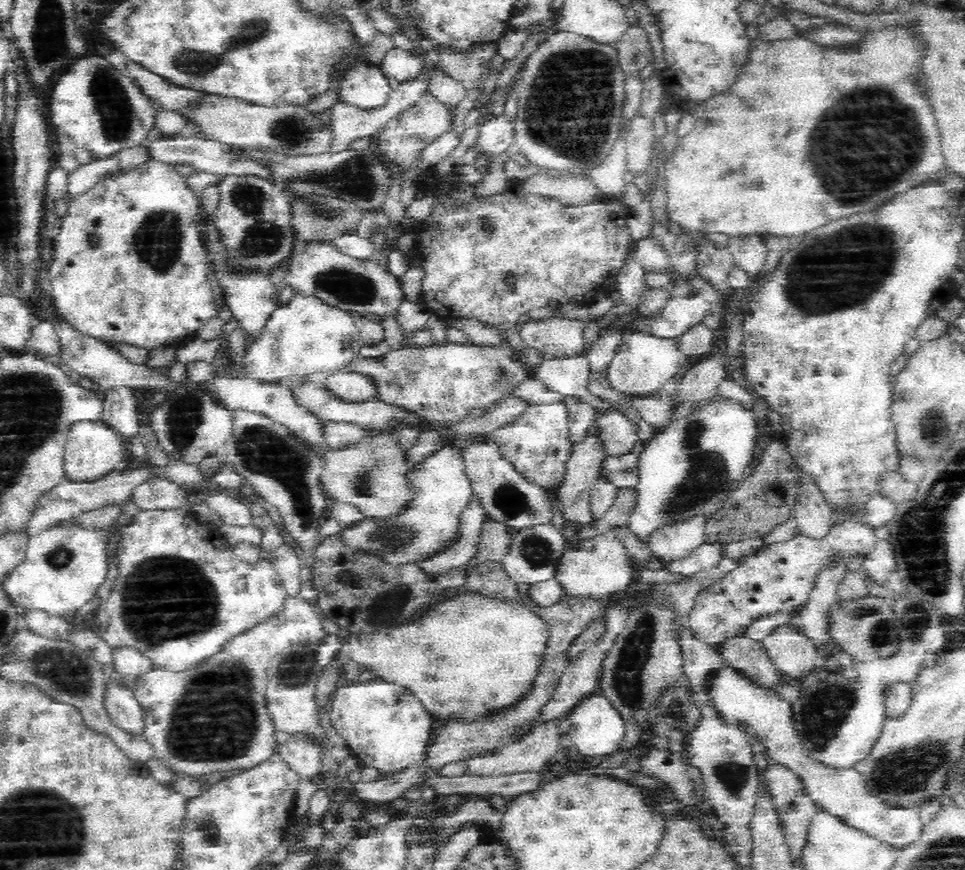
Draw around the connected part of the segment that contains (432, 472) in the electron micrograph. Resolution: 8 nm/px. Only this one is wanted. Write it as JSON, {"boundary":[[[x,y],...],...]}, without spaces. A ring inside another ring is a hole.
{"boundary":[[[453,444],[442,447],[426,457],[422,466],[409,473],[409,477],[418,489],[418,496],[412,505],[401,515],[389,519],[367,517],[358,524],[341,530],[341,536],[351,548],[365,550],[392,565],[420,565],[456,536],[460,522],[458,516],[473,496],[471,481],[464,467],[464,450]]]}

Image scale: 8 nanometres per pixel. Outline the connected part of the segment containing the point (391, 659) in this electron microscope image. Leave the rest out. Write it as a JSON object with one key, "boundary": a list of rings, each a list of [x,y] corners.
{"boundary":[[[464,591],[458,593],[457,596],[444,596],[440,602],[436,602],[436,606],[432,606],[428,612],[422,614],[421,619],[412,622],[412,624],[400,624],[394,628],[376,628],[374,632],[360,632],[360,634],[351,634],[346,638],[346,642],[337,652],[337,658],[340,662],[347,663],[349,660],[358,662],[362,667],[370,670],[376,677],[384,679],[388,682],[393,682],[407,688],[420,702],[428,712],[431,712],[434,719],[444,722],[458,721],[460,723],[471,723],[485,719],[487,716],[495,715],[497,712],[504,709],[518,706],[528,696],[532,690],[532,668],[539,670],[539,666],[543,661],[547,642],[549,641],[549,628],[547,622],[540,618],[529,604],[524,604],[520,600],[508,600],[503,596],[486,596],[479,592]]]}

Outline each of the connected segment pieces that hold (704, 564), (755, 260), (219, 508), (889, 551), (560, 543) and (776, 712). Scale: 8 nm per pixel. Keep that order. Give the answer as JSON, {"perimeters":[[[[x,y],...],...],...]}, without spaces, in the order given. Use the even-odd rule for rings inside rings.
{"perimeters":[[[[704,543],[691,550],[688,557],[665,564],[664,566],[672,573],[679,573],[682,580],[694,576],[696,572],[712,569],[719,565],[725,554],[722,544]]],[[[761,234],[732,236],[728,248],[735,260],[735,266],[745,270],[752,278],[763,269],[768,248]]],[[[217,493],[198,500],[203,500],[210,509],[214,510],[224,525],[248,526],[253,524],[249,501],[239,495],[226,496],[226,494]]],[[[889,539],[876,540],[874,548],[865,556],[864,571],[876,585],[883,585],[890,572],[897,571],[895,550]]],[[[532,524],[526,528],[520,528],[512,537],[510,548],[506,557],[502,560],[506,574],[515,583],[524,585],[536,584],[554,578],[559,557],[563,554],[566,538],[556,526],[548,524]]],[[[728,666],[717,670],[711,678],[707,696],[704,694],[698,700],[707,714],[708,709],[712,712],[710,707],[716,707],[716,711],[727,722],[734,720],[745,722],[756,738],[767,746],[769,758],[773,758],[776,763],[784,765],[800,776],[805,794],[819,810],[840,817],[844,824],[864,831],[898,850],[920,838],[924,824],[919,817],[918,806],[912,808],[890,806],[868,792],[862,775],[856,769],[834,768],[810,758],[808,753],[804,752],[798,731],[794,729],[792,723],[792,705],[782,698],[777,690],[758,687],[740,671]],[[705,699],[708,700],[707,705]]]]}

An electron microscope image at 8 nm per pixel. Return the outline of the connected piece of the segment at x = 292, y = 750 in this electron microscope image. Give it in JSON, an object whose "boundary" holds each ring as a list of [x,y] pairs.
{"boundary":[[[300,734],[291,735],[284,744],[277,746],[277,752],[301,778],[310,779],[320,772],[323,754],[320,755],[320,744],[316,742],[316,737],[309,737],[308,743],[302,738]]]}

